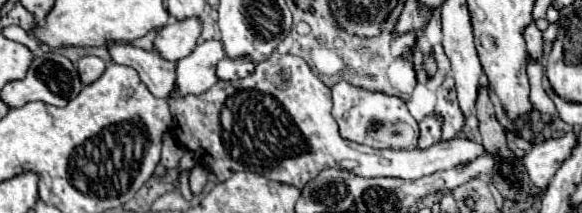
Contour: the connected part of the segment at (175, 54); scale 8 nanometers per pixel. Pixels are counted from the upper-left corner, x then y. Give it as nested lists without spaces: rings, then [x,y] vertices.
[[[188,17],[182,21],[170,19],[166,27],[162,27],[154,39],[156,51],[168,61],[180,61],[194,47],[202,33],[202,21],[198,17]]]

